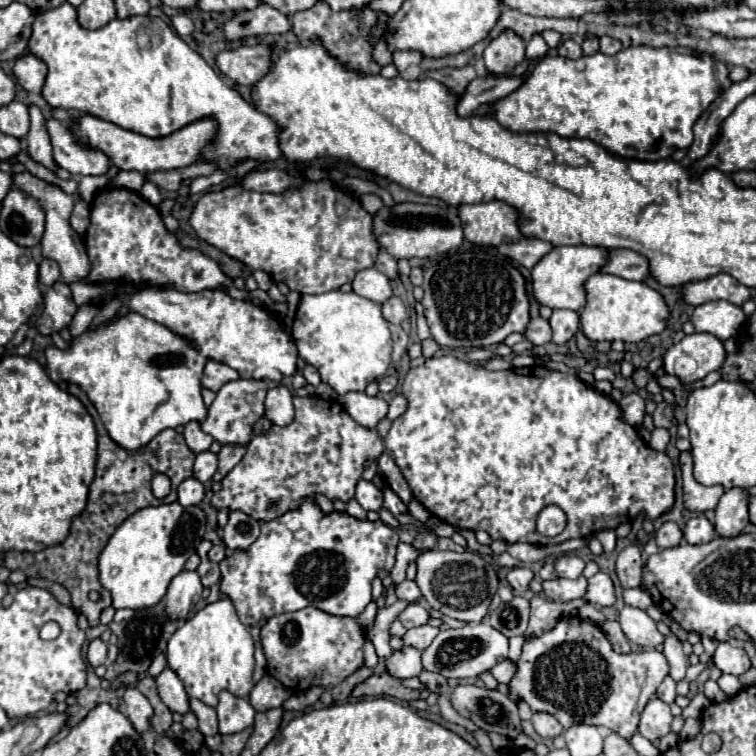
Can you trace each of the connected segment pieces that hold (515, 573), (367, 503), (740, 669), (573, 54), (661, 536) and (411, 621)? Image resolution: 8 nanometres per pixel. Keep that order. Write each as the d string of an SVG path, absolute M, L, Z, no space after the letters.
M526 567L510 569L510 573L508 573L508 581L510 581L512 589L518 591L518 593L526 593L532 579L534 579L534 573L530 569L526 569Z
M360 479L356 485L354 499L366 509L366 511L378 511L382 507L382 491L366 479Z
M720 643L714 653L714 665L722 669L722 673L730 673L738 677L750 669L750 659L744 649L732 647L730 643Z
M566 39L558 45L558 55L562 57L568 57L568 59L578 59L582 57L582 49L580 49L580 43L574 41L574 39Z
M668 521L668 523L664 523L664 525L656 531L654 539L656 539L656 545L658 545L660 549L676 547L676 545L682 541L682 529L680 529L676 523Z
M414 603L414 605L408 605L404 611L402 611L402 615L400 615L400 621L404 623L404 627L420 627L420 625L426 625L428 621L430 621L430 613L428 613L428 609L424 607L424 605L418 605L418 603Z

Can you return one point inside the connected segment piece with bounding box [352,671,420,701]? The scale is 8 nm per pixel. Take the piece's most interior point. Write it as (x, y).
(381, 684)

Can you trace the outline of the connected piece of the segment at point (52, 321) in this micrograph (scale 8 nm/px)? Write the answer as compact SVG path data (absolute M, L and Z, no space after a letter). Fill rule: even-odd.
M56 281L48 291L44 293L44 313L36 321L36 327L42 335L50 335L54 331L60 331L70 325L74 313L76 313L76 303L72 299L72 291L66 283Z

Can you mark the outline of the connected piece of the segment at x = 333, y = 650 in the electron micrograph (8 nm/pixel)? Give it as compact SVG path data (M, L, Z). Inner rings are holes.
M316 607L270 617L260 629L260 641L266 655L266 671L290 691L310 687L332 689L364 665L364 627L354 617L336 617Z

